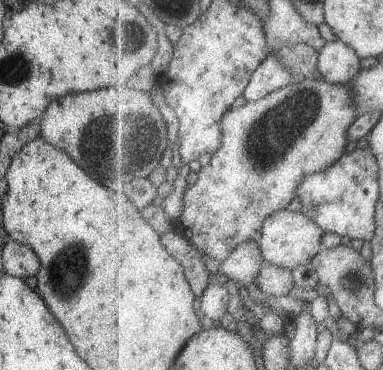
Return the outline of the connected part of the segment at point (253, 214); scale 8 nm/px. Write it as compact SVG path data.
M310 77L297 80L263 100L231 109L223 119L223 147L210 164L201 169L198 182L187 191L185 213L176 223L176 229L219 263L227 261L245 241L262 242L266 222L279 211L289 209L298 197L303 179L333 167L346 155L347 145L351 143L351 127L361 115L357 107L355 89L351 85L346 87L326 78Z

